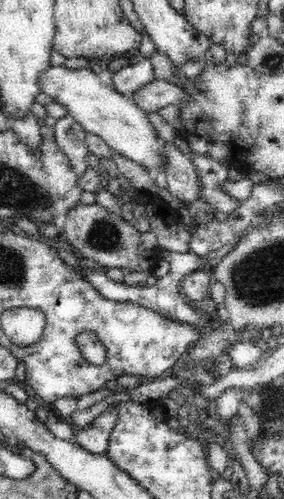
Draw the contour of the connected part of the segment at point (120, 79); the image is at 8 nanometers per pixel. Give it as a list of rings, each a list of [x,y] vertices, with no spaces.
[[[138,57],[136,63],[125,64],[116,72],[111,72],[112,83],[109,85],[123,95],[134,94],[138,88],[156,80],[154,65],[147,57]]]

